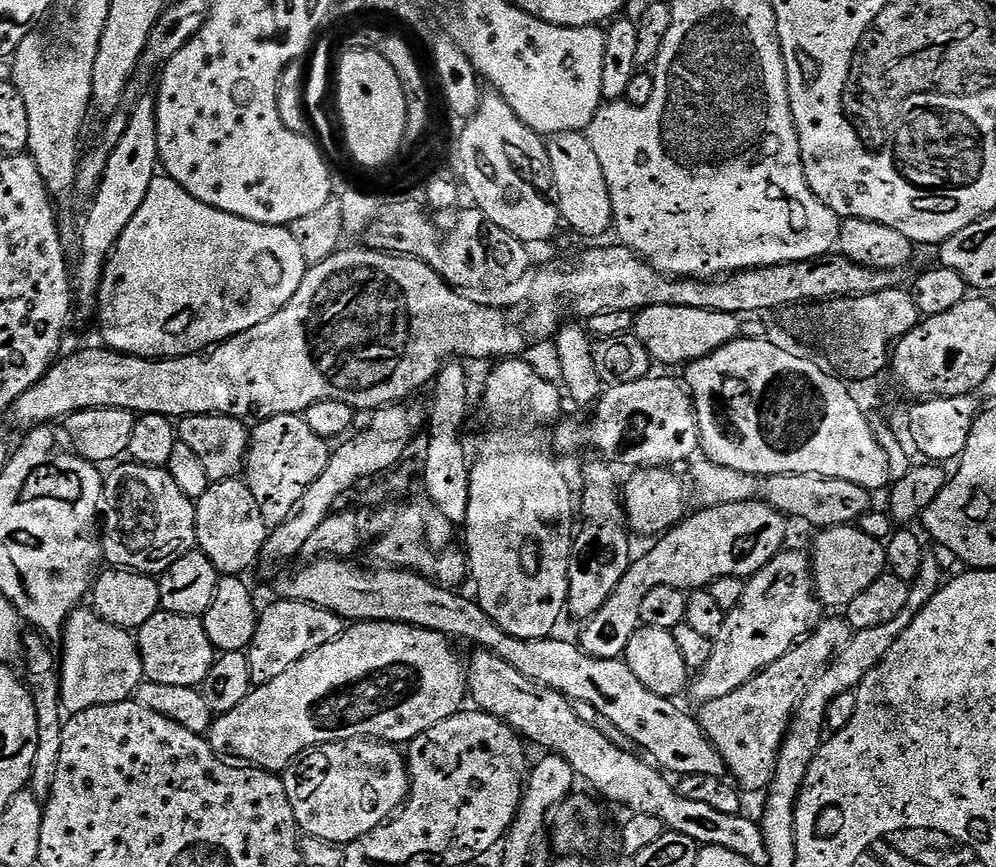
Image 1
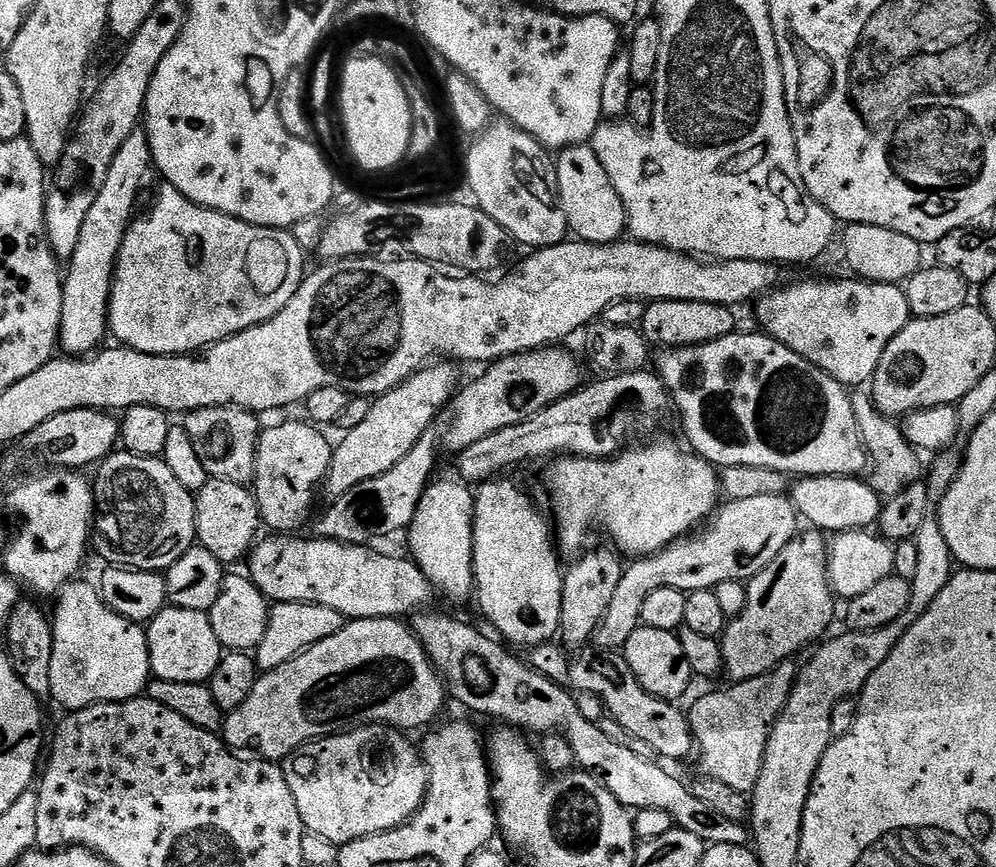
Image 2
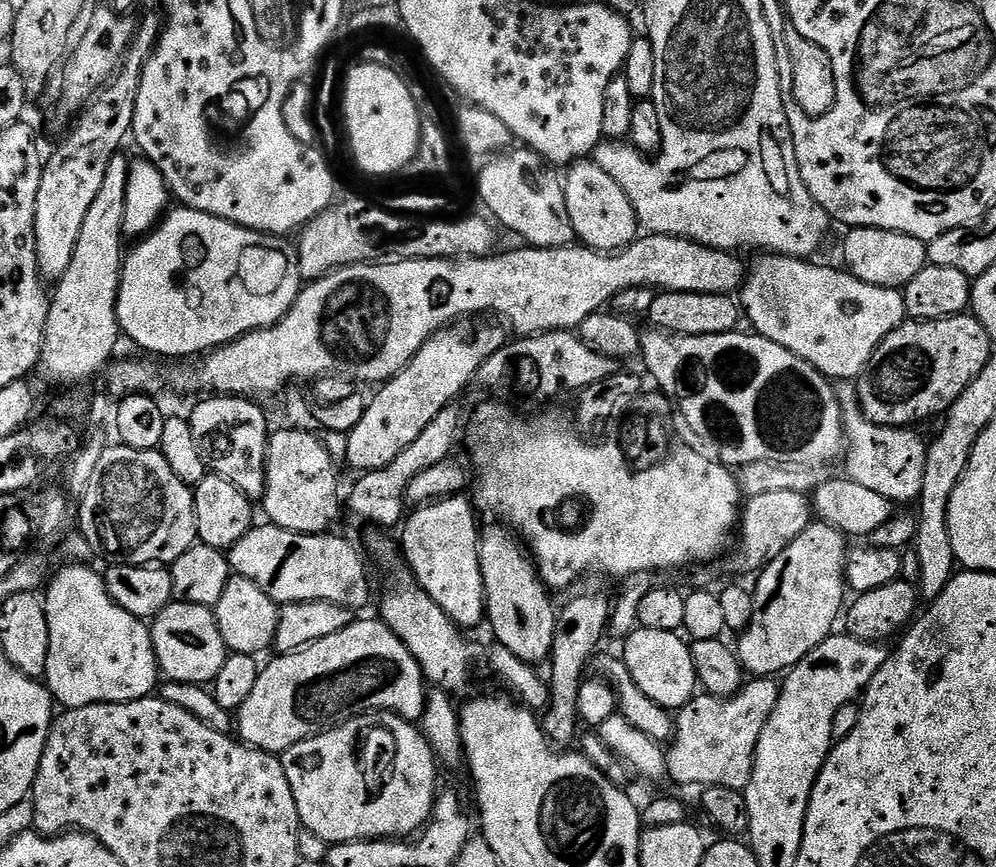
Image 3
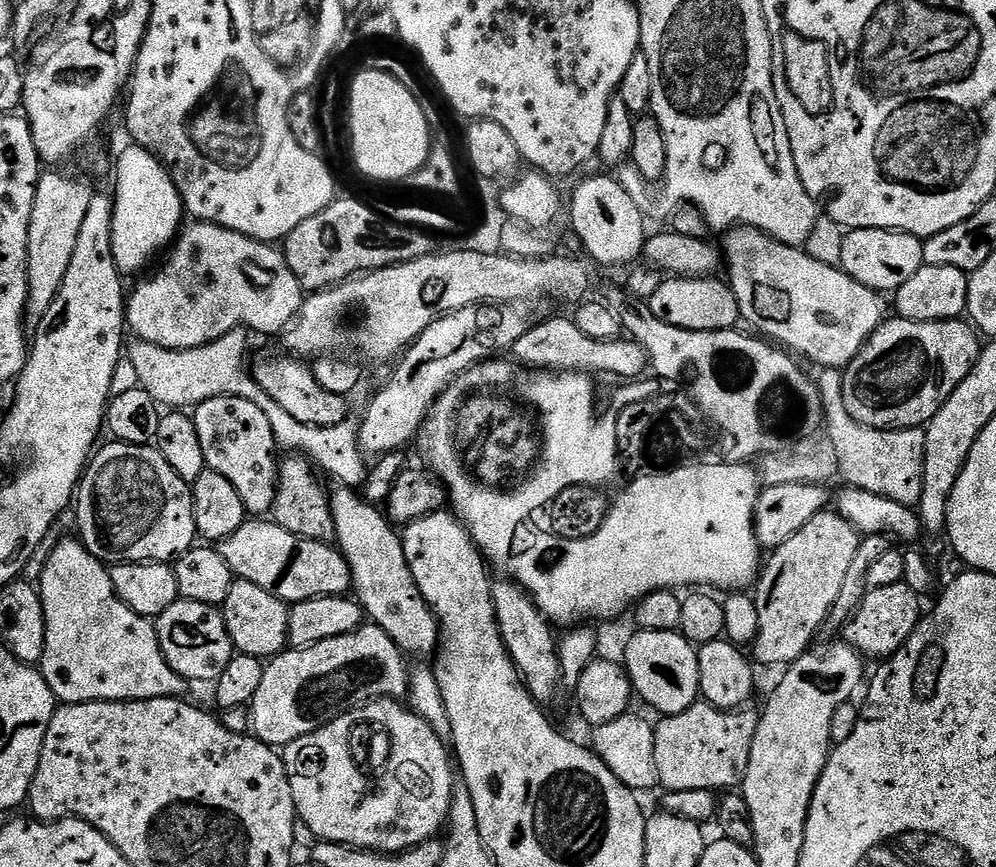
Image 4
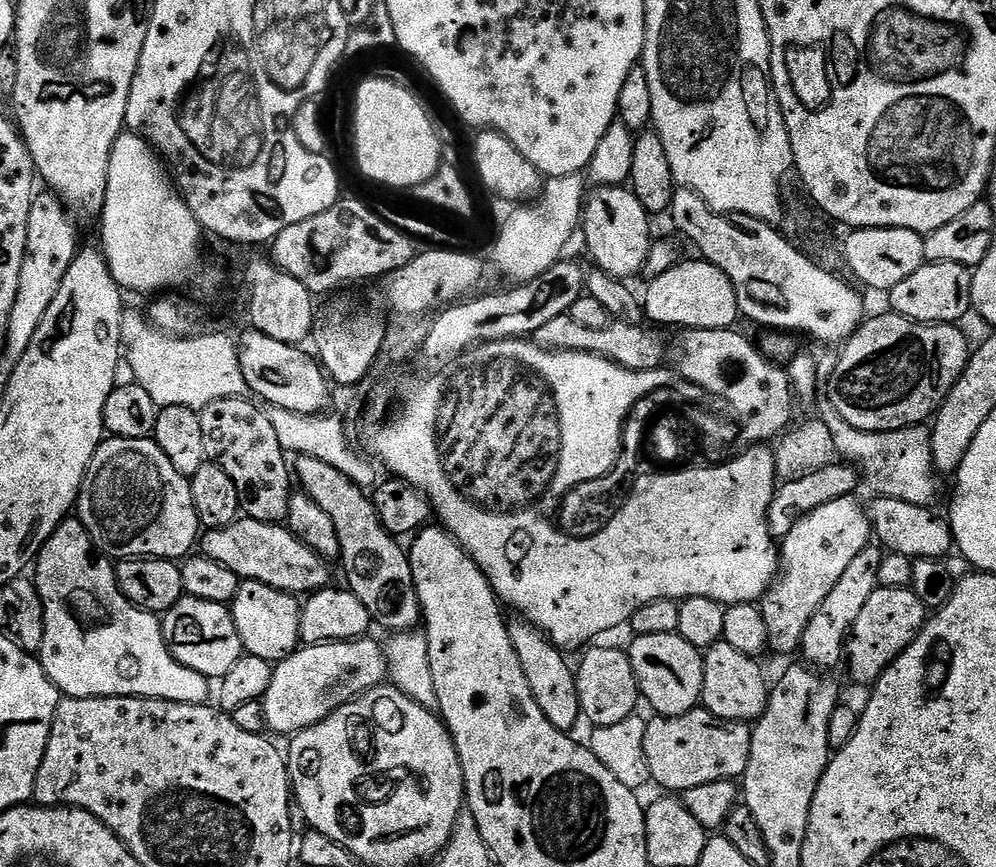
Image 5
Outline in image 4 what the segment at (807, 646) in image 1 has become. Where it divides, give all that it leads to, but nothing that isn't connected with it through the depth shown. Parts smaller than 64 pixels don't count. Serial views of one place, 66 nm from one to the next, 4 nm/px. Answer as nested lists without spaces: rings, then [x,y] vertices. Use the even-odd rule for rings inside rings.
[[[703,702],[691,704],[682,714],[663,717],[655,725],[653,734],[653,764],[656,778],[661,789],[669,792],[682,790],[736,790],[746,778],[746,766],[750,766],[750,746],[754,746],[754,734],[760,721],[759,715],[749,710],[722,712],[720,709]]]

